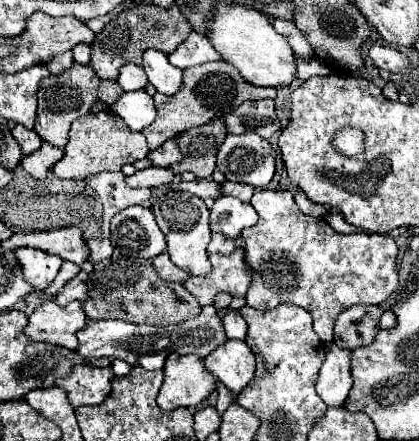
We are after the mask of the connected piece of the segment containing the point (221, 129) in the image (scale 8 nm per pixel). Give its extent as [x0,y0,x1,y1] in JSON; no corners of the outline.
[169,119,227,179]

